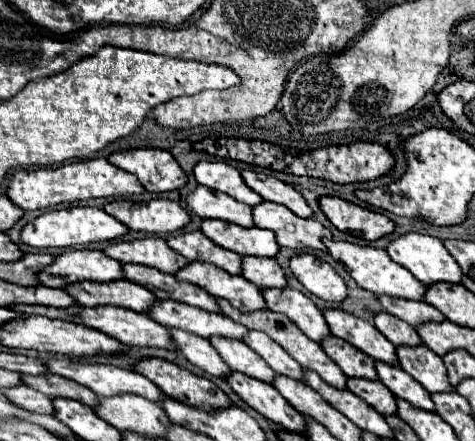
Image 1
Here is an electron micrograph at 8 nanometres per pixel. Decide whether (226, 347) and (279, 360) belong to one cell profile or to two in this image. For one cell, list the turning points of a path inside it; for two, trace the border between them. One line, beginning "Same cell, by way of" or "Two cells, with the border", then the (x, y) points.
Two cells, with the border (243, 340), (267, 362), (271, 369), (275, 370), (276, 374)

